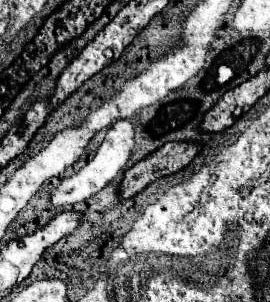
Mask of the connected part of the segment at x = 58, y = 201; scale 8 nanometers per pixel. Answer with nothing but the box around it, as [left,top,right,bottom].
[52,120,134,208]

